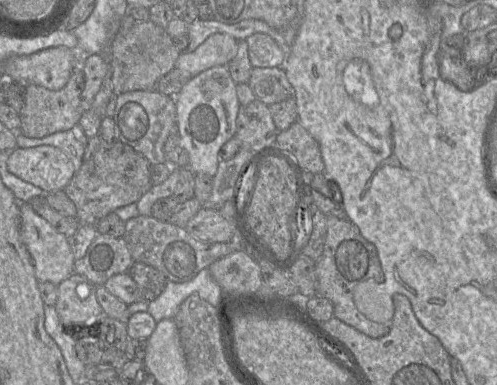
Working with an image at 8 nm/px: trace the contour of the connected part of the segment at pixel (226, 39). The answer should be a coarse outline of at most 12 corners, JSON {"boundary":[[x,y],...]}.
{"boundary":[[215,33],[194,51],[180,53],[175,68],[194,77],[227,66],[238,40]]}

